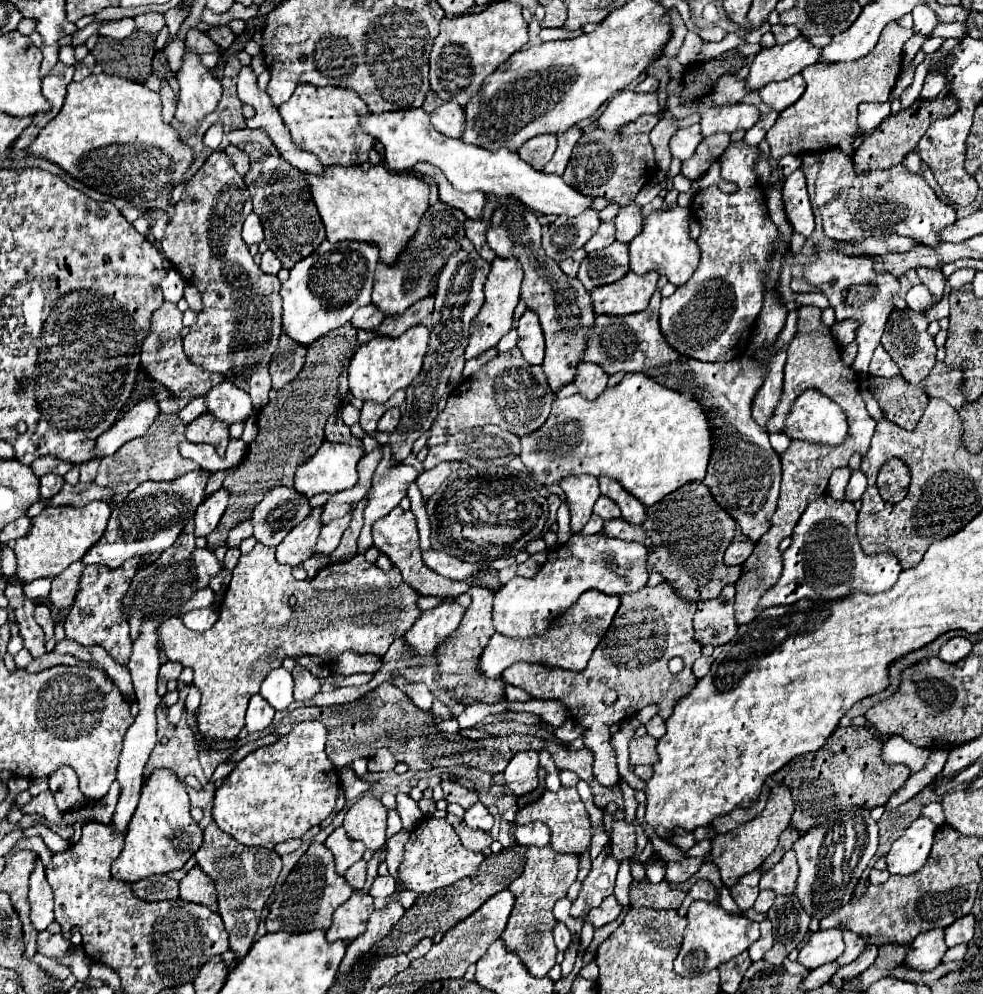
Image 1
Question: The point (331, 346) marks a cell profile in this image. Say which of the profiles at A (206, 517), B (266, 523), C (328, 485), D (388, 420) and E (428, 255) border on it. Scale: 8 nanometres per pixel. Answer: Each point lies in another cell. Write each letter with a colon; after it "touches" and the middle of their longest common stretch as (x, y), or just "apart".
A: touches (224, 511)
B: touches (266, 493)
C: touches (305, 462)
D: apart
E: apart

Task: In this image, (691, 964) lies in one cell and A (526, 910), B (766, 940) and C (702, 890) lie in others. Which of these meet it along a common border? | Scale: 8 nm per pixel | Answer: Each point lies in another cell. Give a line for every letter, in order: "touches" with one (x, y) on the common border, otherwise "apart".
A: apart
B: touches (758, 939)
C: touches (694, 901)

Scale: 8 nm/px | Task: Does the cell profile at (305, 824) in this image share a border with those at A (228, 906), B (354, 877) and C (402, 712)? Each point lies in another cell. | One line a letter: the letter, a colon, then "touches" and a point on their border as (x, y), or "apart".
A: touches (239, 841)
B: apart
C: touches (326, 738)

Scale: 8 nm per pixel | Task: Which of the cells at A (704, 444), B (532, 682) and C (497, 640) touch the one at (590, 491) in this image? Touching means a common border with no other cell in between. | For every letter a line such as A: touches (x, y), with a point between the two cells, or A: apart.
A: touches (578, 474)
B: apart
C: apart

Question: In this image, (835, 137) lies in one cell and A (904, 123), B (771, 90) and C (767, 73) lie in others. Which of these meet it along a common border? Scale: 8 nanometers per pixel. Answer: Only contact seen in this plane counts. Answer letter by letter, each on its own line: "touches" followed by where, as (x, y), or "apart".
A: touches (855, 146)
B: touches (800, 95)
C: touches (809, 65)

